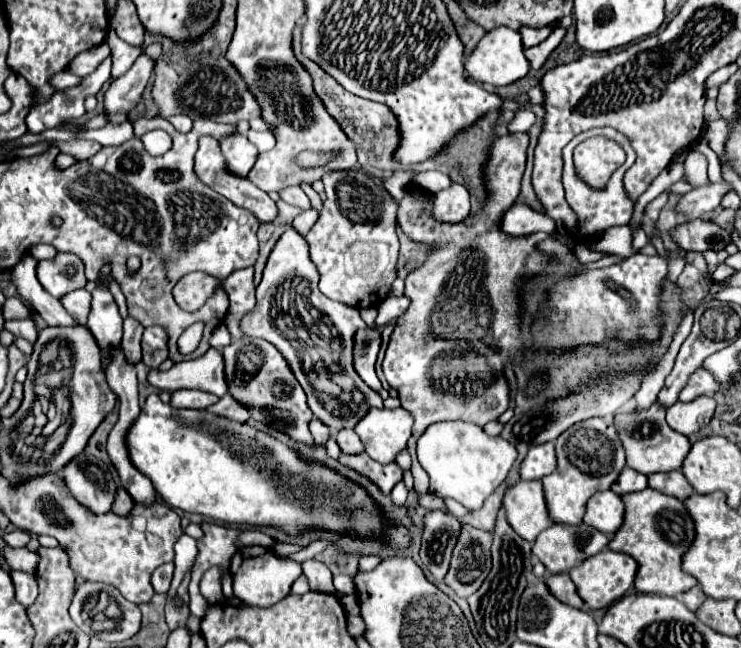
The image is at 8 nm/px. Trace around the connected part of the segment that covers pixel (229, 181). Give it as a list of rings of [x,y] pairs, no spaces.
[[[201,136],[199,138],[199,152],[195,154],[195,172],[199,176],[199,180],[203,180],[207,186],[211,186],[215,192],[219,192],[221,196],[229,198],[235,206],[241,206],[245,210],[249,210],[251,214],[255,214],[255,218],[263,224],[267,222],[273,222],[277,216],[279,216],[279,210],[277,210],[277,204],[263,192],[259,190],[255,184],[251,184],[247,178],[235,178],[231,174],[227,174],[225,166],[223,166],[223,156],[221,156],[221,150],[219,150],[219,142],[211,136]]]

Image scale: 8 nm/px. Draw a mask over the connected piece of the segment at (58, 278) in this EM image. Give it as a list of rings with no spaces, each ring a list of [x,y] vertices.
[[[57,252],[51,260],[39,260],[37,278],[41,286],[55,298],[85,288],[85,264],[73,252]]]

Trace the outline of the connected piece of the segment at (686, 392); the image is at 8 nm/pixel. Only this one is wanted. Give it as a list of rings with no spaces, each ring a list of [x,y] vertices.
[[[699,368],[695,374],[691,374],[687,386],[685,386],[685,388],[681,390],[681,394],[679,394],[679,400],[681,400],[681,402],[691,402],[693,398],[697,398],[697,396],[701,396],[701,394],[713,396],[713,394],[719,392],[719,390],[721,390],[721,388],[719,388],[719,384],[713,380],[713,376],[711,376],[707,370]]]

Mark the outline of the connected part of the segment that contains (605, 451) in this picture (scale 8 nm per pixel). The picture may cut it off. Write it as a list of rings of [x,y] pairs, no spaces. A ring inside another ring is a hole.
[[[591,418],[567,428],[555,440],[557,470],[543,478],[543,492],[553,524],[581,524],[585,502],[599,490],[607,490],[625,468],[625,450],[615,436],[615,426],[605,418]]]

